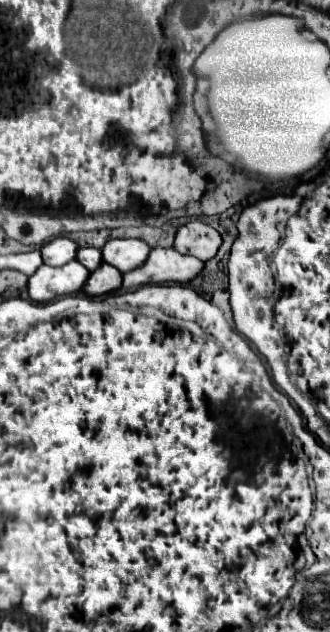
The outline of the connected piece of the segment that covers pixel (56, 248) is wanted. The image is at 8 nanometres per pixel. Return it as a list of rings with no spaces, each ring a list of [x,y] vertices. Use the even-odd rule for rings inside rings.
[[[58,237],[46,245],[42,245],[42,259],[50,267],[62,267],[64,263],[70,263],[76,259],[78,243],[68,237]]]

